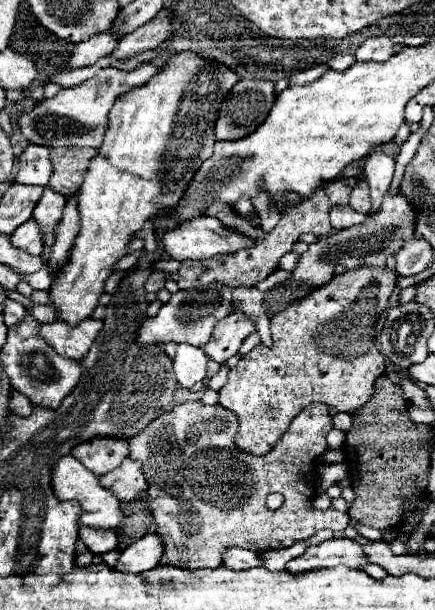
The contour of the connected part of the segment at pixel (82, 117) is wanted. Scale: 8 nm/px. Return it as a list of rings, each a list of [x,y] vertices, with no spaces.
[[[142,63],[132,71],[122,71],[116,67],[100,69],[92,79],[82,85],[62,89],[56,97],[40,99],[30,111],[18,111],[18,127],[22,137],[30,143],[46,147],[100,147],[108,123],[108,111],[118,95],[124,91],[144,85],[158,69],[152,63]]]

